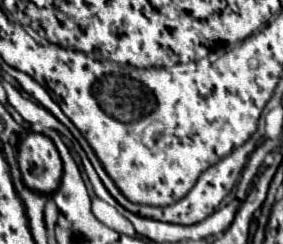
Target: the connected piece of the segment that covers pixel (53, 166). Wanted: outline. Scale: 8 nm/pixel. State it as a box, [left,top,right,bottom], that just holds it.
[18,133,62,193]

